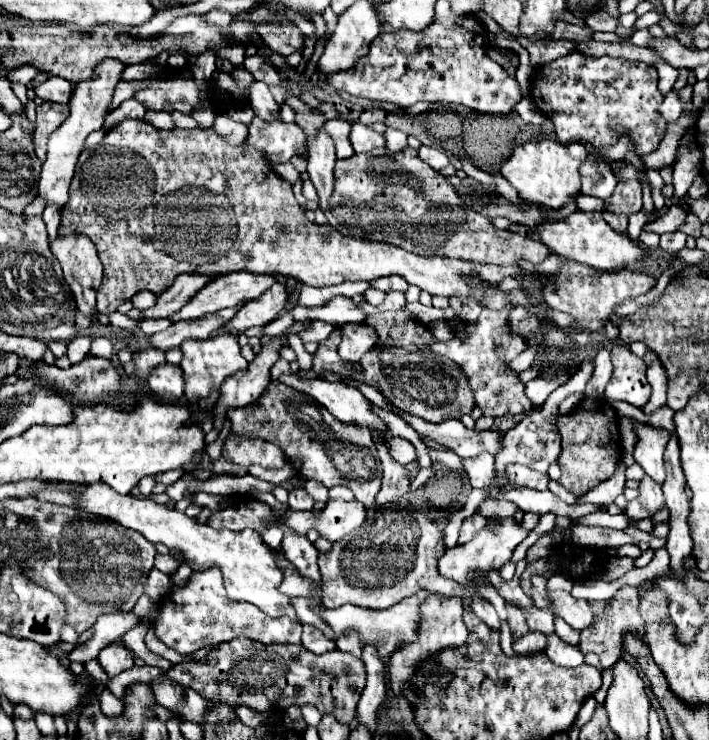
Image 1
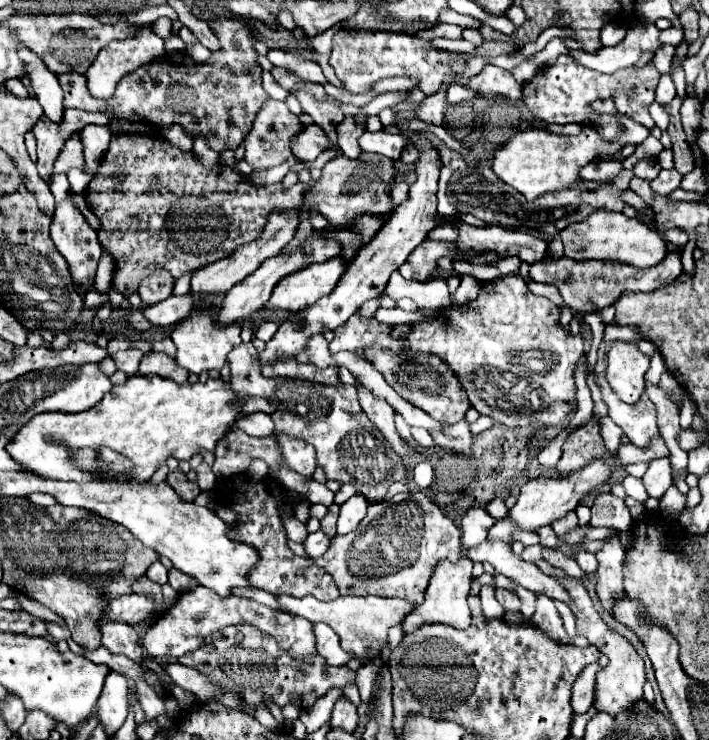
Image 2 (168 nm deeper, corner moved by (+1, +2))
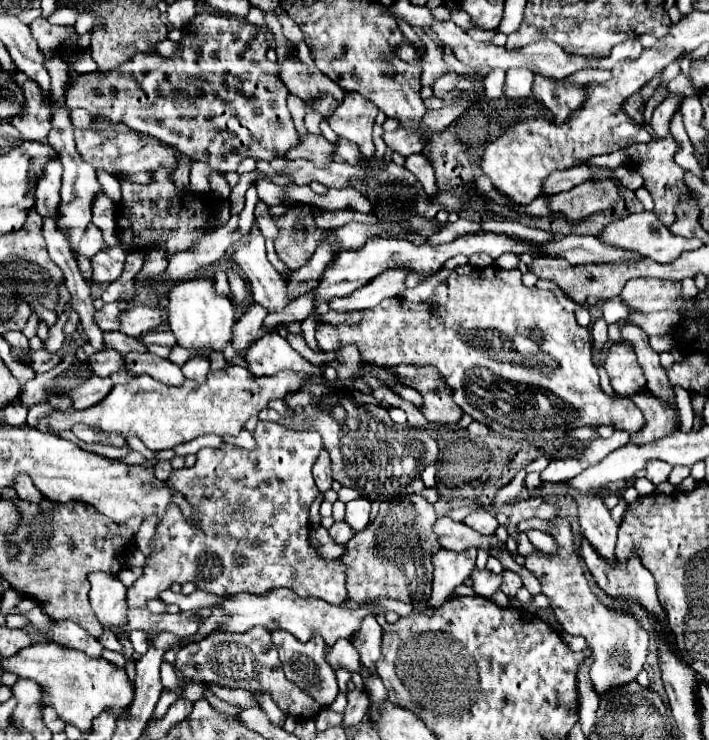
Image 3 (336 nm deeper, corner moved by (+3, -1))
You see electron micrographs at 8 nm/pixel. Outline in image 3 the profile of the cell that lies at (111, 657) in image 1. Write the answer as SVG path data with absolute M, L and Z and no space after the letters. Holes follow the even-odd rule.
M92 572L88 576L90 580L90 604L102 624L104 630L112 630L116 635L126 634L125 624L128 621L128 608L126 608L126 586L120 584L120 580L108 572Z

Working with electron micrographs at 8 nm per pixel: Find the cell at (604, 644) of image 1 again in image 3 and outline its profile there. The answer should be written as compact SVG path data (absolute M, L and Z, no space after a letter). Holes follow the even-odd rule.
M572 496L578 504L578 518L584 538L594 544L598 554L606 560L614 560L614 546L618 524L612 520L610 510L600 496Z

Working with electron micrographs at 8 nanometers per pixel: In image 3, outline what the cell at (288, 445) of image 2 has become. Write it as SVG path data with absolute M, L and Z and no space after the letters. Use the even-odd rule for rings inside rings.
M258 422L254 430L256 448L244 450L232 444L222 448L202 448L196 454L196 464L192 468L172 470L166 484L174 492L182 492L188 504L198 516L198 524L190 524L178 512L178 508L168 508L166 516L158 522L156 534L150 542L150 556L144 564L144 574L128 590L128 608L144 608L146 600L158 598L162 590L172 584L192 582L198 590L210 594L238 594L238 592L270 592L274 588L290 588L298 596L312 596L326 600L328 604L342 604L346 596L346 572L338 560L320 560L308 540L308 510L318 488L312 478L312 466L322 448L322 438L318 432L296 432L278 422ZM260 540L274 540L260 552Z

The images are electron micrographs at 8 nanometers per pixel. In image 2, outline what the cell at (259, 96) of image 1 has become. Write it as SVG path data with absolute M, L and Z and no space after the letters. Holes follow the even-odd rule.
M268 99L264 101L260 113L256 115L254 127L246 137L246 161L252 165L252 169L266 169L274 165L282 165L290 159L290 139L302 129L300 119L288 111L284 101Z

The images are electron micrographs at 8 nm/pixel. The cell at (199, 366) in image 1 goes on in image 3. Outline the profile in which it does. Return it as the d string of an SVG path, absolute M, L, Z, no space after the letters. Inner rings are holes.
M196 274L174 284L168 292L166 314L178 344L184 348L204 348L204 356L208 356L210 352L220 352L232 340L234 308L228 296L214 290L212 274Z

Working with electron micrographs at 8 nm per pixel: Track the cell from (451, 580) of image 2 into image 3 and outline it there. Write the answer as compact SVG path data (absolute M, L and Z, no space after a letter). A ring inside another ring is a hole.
M440 548L432 556L434 564L434 584L432 584L432 596L424 604L416 604L414 610L424 612L430 608L440 608L456 586L464 584L464 580L474 570L476 562L476 548L468 548L466 552L450 552Z

